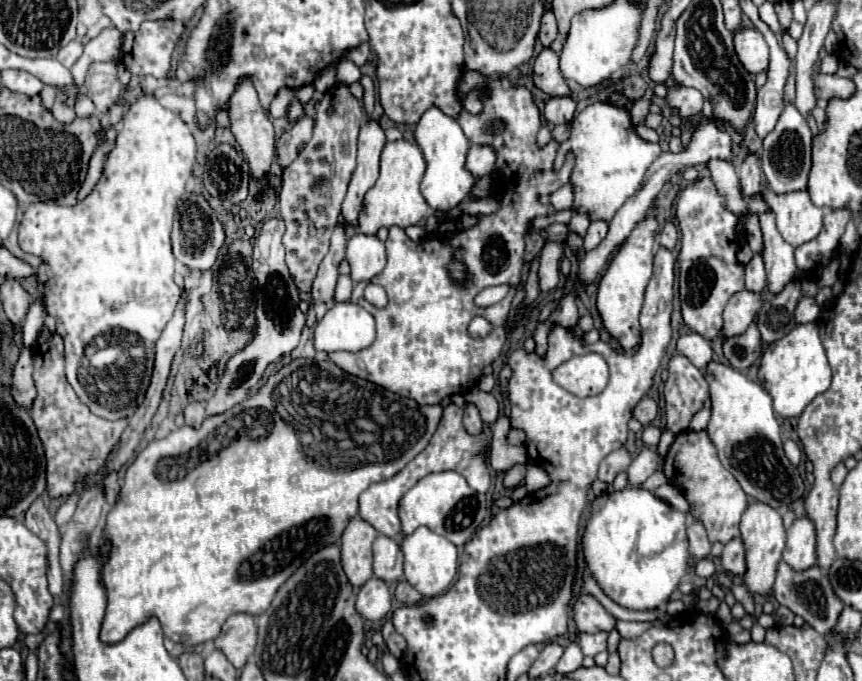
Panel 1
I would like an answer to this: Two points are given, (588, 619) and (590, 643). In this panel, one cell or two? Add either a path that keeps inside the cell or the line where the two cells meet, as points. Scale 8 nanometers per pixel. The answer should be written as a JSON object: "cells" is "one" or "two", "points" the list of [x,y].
{"cells":"two","points":[[578,633],[608,633]]}

